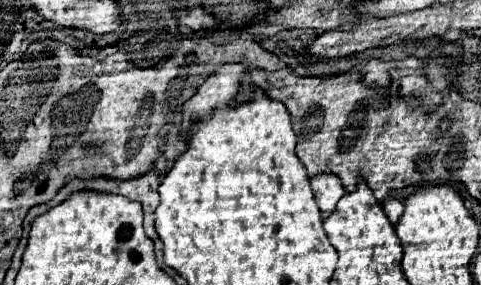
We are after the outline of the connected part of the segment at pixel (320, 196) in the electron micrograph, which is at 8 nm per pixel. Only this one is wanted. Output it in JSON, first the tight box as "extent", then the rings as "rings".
{"extent":[312,175,346,219],"rings":[[[336,175],[312,177],[312,191],[314,191],[314,201],[318,203],[318,209],[322,211],[324,219],[326,219],[326,215],[330,215],[334,211],[338,199],[346,193]]]}

